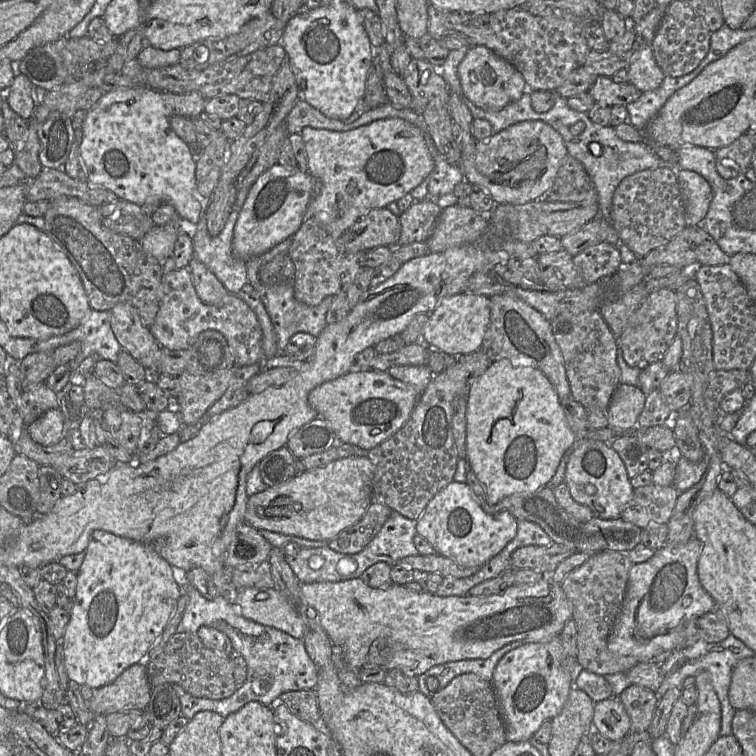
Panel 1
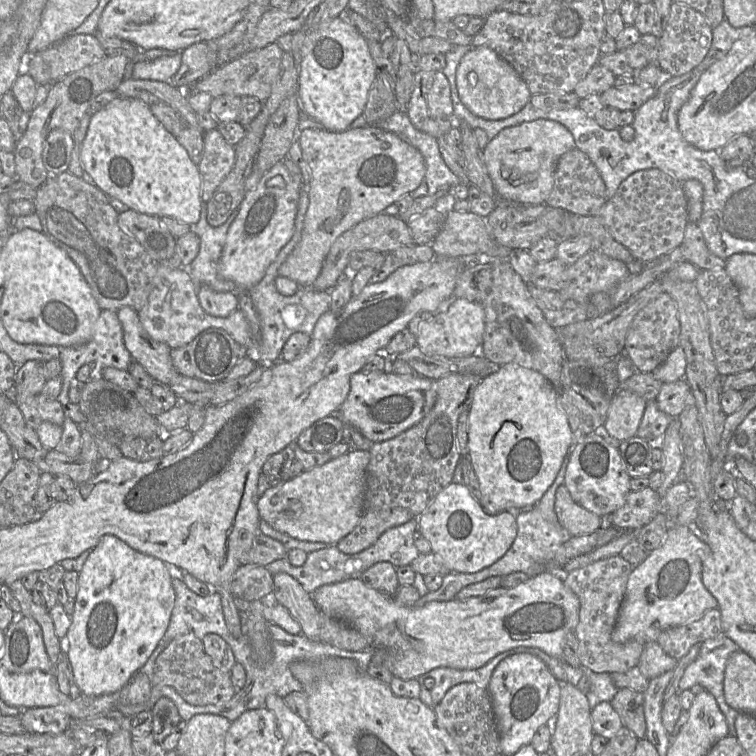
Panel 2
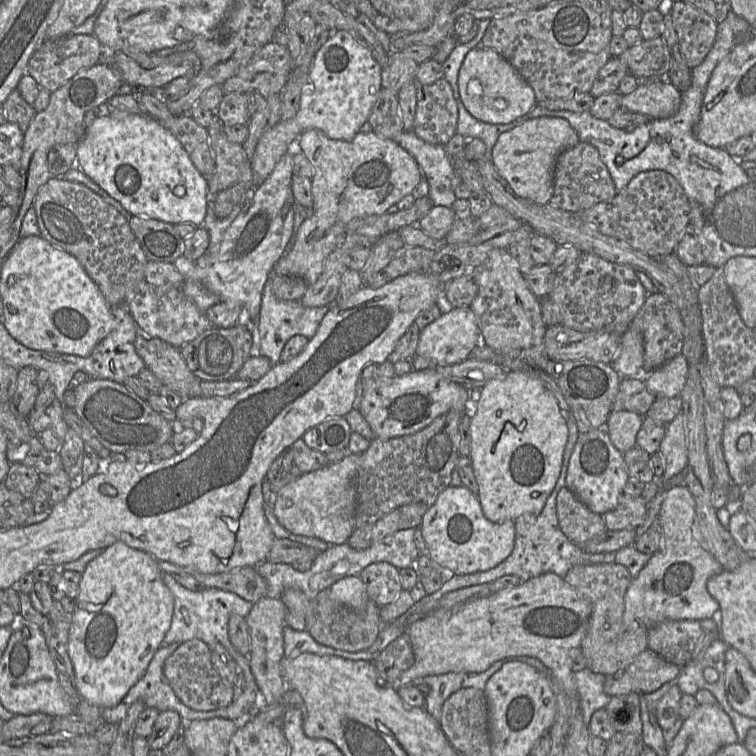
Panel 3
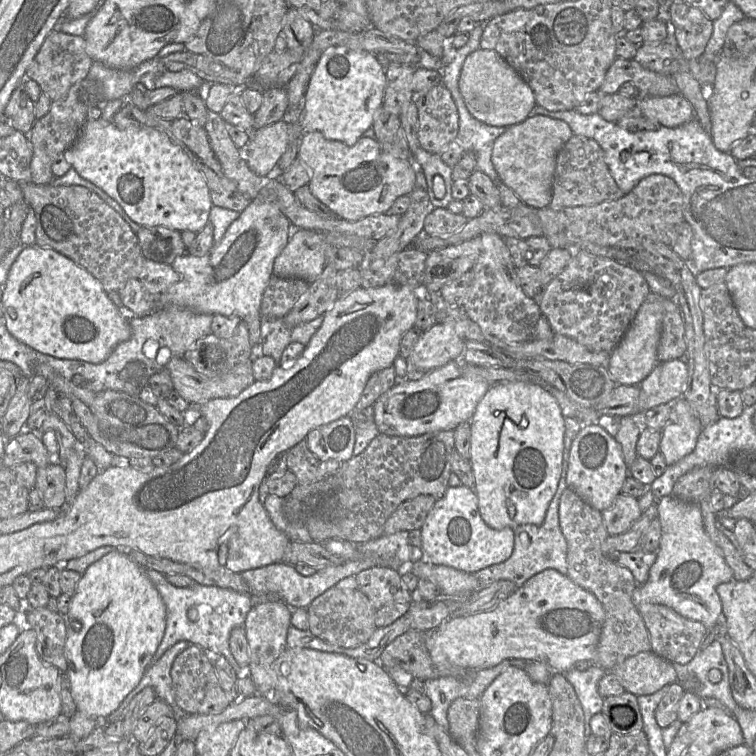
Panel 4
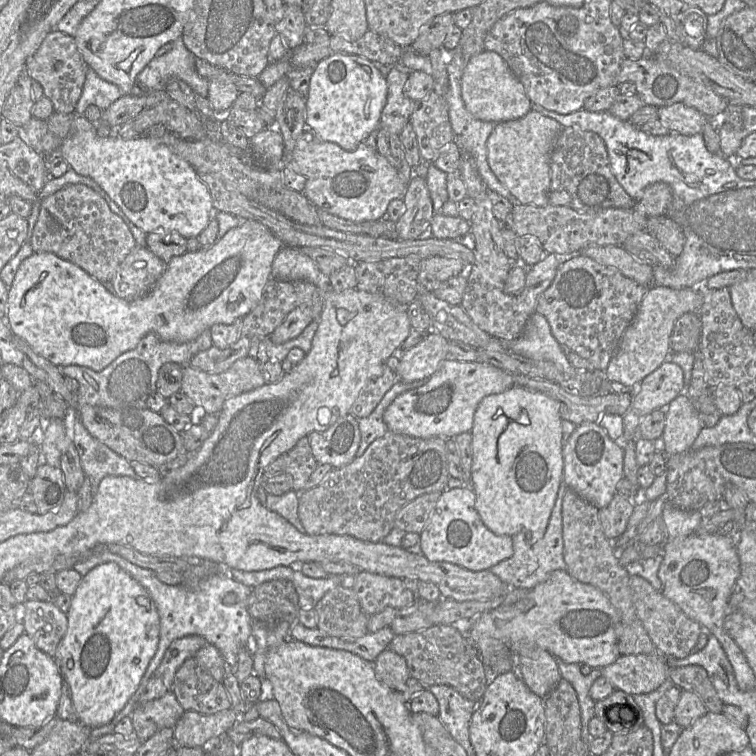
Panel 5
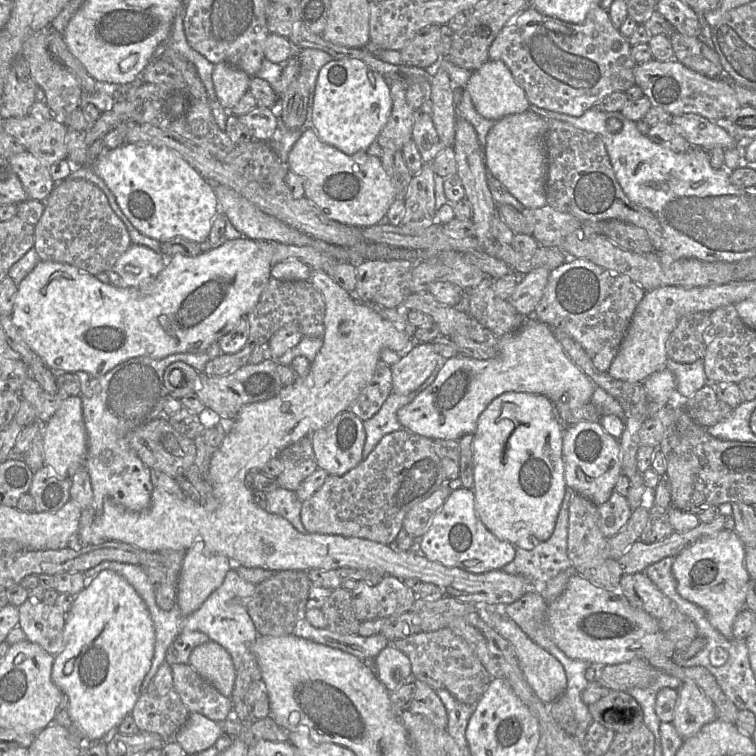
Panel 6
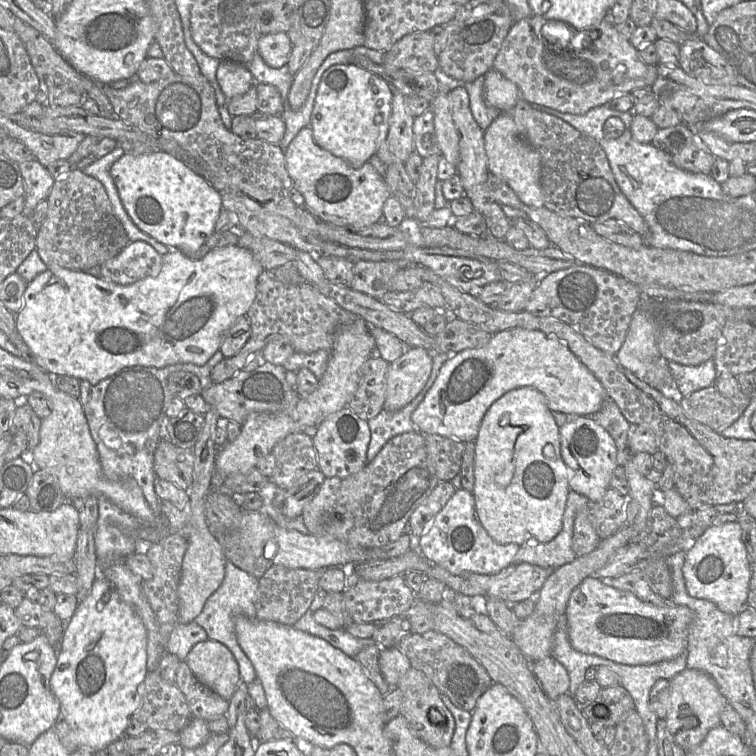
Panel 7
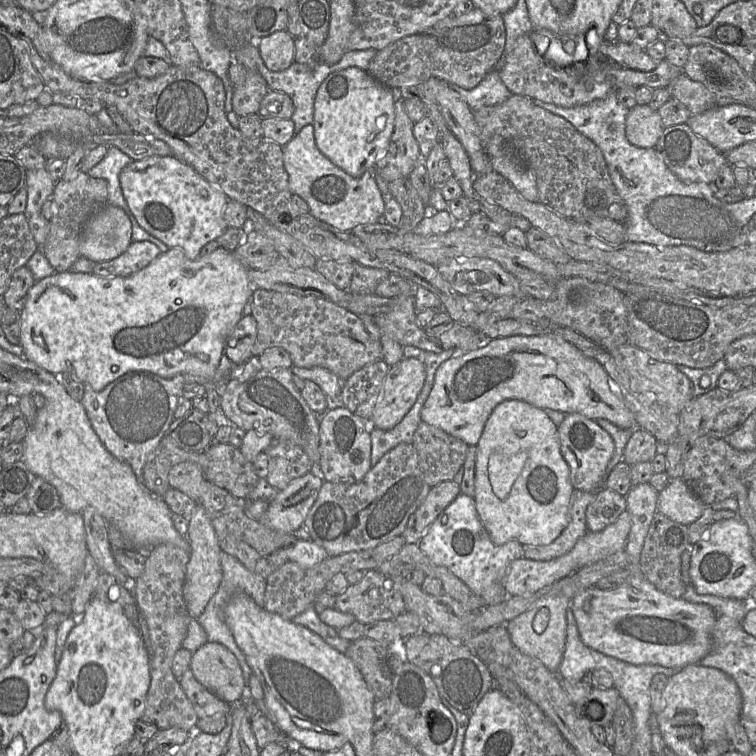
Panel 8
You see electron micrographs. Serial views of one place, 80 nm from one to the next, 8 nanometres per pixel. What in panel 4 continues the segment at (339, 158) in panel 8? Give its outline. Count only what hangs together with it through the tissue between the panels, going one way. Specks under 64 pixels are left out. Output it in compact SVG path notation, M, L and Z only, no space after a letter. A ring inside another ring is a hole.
M330 47L324 51L310 77L306 93L300 105L300 128L302 134L319 131L328 140L353 146L364 132L372 127L375 111L382 106L386 88L386 68L376 55L347 47Z

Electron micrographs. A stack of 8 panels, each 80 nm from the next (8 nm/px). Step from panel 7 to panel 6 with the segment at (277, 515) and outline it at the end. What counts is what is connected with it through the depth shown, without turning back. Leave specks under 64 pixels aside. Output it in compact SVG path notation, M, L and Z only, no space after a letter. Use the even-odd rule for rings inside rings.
M278 487L266 493L265 510L277 514L288 520L292 526L302 534L308 533L300 518L302 502L297 497L296 491Z

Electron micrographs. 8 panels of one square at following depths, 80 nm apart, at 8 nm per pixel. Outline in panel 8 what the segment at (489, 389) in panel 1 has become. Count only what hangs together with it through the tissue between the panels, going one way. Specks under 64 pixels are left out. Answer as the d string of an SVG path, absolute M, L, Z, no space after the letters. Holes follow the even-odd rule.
M506 400L490 414L476 448L473 498L492 542L551 544L569 523L574 490L569 466L560 451L558 426L544 409L521 400Z

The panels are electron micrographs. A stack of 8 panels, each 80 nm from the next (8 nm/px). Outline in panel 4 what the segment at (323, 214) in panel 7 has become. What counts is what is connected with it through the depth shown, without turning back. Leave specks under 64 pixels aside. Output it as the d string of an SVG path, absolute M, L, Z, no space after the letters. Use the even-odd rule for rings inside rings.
M310 131L299 140L298 156L311 173L310 192L338 218L356 221L386 213L402 195L416 187L414 160L400 159L386 152L375 138L362 136L353 146L328 140L319 131Z

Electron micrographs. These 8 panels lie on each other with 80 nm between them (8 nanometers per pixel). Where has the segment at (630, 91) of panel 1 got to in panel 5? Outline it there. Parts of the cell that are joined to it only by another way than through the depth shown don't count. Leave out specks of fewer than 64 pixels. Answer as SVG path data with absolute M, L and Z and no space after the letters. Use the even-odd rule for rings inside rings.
M683 103L658 108L659 120L670 132L682 135L702 133L705 123L709 120L704 114Z

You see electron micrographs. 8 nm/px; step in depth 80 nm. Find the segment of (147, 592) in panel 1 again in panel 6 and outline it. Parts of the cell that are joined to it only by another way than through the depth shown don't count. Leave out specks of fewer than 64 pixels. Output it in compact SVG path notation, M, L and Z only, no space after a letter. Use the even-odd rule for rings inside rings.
M102 570L94 578L88 580L85 588L75 596L72 607L66 615L63 643L60 652L55 655L51 677L53 683L68 698L69 715L73 722L73 730L76 735L78 735L81 743L85 743L86 741L97 742L101 740L108 732L113 729L117 729L127 715L131 715L131 712L141 694L142 682L151 666L155 649L155 641L156 635L154 624L144 600L139 596L134 587L118 573L112 570Z

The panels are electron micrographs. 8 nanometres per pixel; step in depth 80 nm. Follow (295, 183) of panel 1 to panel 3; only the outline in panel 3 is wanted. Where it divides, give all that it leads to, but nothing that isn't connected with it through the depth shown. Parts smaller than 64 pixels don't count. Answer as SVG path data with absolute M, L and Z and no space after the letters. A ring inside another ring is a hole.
M287 152L277 162L266 180L251 191L249 200L246 201L239 215L225 232L219 251L216 254L208 254L205 251L197 260L189 260L181 255L173 263L186 280L200 282L208 290L218 295L221 301L225 302L229 308L242 306L249 318L256 322L257 325L264 285L274 265L283 255L293 232L295 199L291 189L292 176L292 154Z

